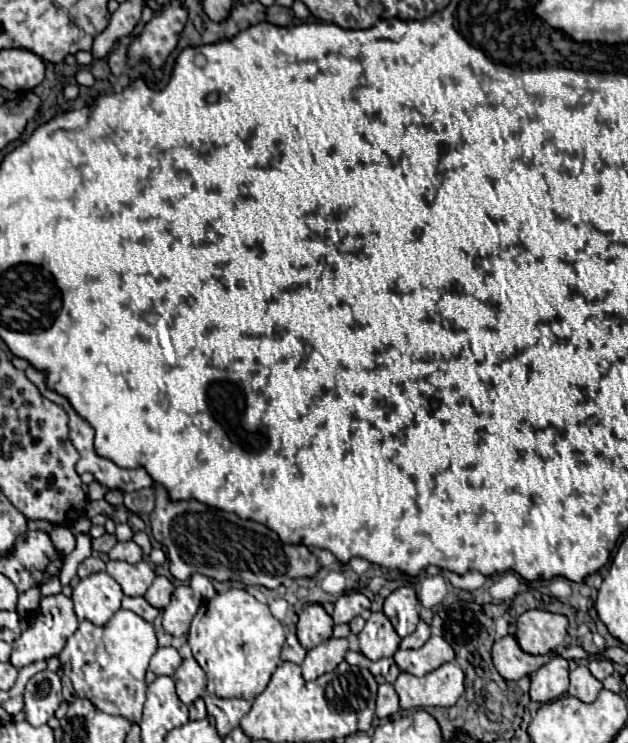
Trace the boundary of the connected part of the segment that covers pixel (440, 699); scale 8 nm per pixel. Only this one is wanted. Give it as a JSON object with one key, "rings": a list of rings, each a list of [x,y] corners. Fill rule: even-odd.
{"rings":[[[454,662],[444,664],[422,678],[402,672],[394,682],[394,688],[400,696],[400,706],[406,710],[426,706],[448,708],[464,694],[464,672]]]}

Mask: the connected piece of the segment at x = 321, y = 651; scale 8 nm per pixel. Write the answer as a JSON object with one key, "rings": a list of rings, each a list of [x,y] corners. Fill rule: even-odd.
{"rings":[[[330,638],[320,646],[308,650],[306,660],[302,662],[302,676],[306,680],[316,680],[318,676],[332,672],[346,656],[348,640],[346,638]]]}

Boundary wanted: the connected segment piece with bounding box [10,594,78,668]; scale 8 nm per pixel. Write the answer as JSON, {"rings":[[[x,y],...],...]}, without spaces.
{"rings":[[[54,594],[54,596],[42,596],[40,600],[40,608],[34,614],[36,618],[30,620],[28,628],[22,632],[20,638],[16,638],[16,642],[12,644],[12,656],[10,662],[16,668],[28,666],[32,662],[38,660],[48,660],[52,656],[58,656],[66,644],[66,640],[76,632],[78,628],[78,618],[76,612],[72,608],[72,598],[64,596],[64,594]]]}

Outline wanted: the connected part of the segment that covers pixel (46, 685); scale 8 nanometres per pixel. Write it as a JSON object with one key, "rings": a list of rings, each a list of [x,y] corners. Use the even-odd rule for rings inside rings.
{"rings":[[[44,670],[38,672],[30,678],[26,692],[24,692],[24,710],[26,710],[26,720],[32,726],[42,726],[58,706],[62,704],[62,682],[56,672]]]}

